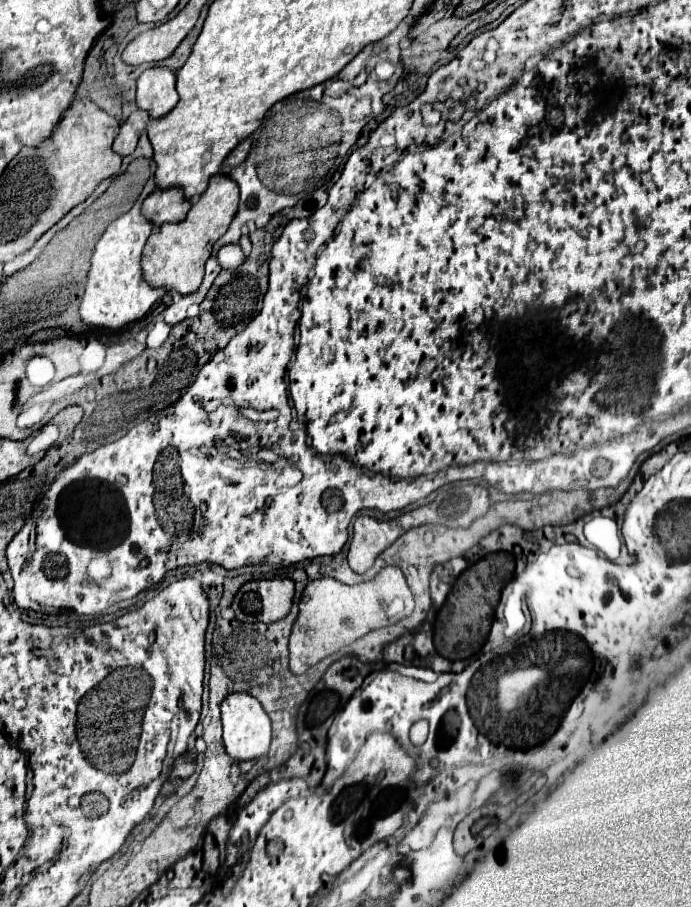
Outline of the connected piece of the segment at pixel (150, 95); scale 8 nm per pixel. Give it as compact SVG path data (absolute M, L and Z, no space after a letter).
M152 67L146 69L138 79L136 105L148 111L152 119L160 119L170 113L178 103L178 93L174 89L174 71Z

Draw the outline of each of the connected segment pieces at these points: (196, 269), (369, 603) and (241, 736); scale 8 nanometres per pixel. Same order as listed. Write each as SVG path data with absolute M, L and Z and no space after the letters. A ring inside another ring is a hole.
M222 173L212 177L208 189L192 205L184 221L164 223L158 227L156 233L150 235L142 257L144 279L154 287L176 289L184 295L194 293L204 279L204 265L212 255L214 243L228 231L228 225L232 223L238 211L238 199L240 189L236 187L236 181L230 181L230 177Z
M384 567L372 581L358 583L358 585L344 585L332 577L314 579L306 585L302 599L300 599L300 613L292 627L290 635L290 669L292 673L300 675L306 673L312 665L322 661L324 657L348 647L356 639L364 637L366 633L386 627L392 623L386 617L386 607L396 599L402 597L406 601L404 613L400 619L412 615L414 611L414 597L412 591L398 567Z
M230 693L222 701L222 723L224 723L226 753L232 759L248 761L248 759L256 759L256 757L262 757L264 753L268 753L270 737L272 737L270 717L264 711L264 707L260 705L260 701L256 697L252 697L250 693Z

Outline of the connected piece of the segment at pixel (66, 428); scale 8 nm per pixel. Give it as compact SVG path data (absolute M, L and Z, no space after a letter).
M70 405L70 407L62 409L62 411L52 419L52 423L60 425L62 439L66 439L66 437L76 429L76 425L82 421L82 415L84 415L82 411L84 411L84 409L82 409L80 405Z

